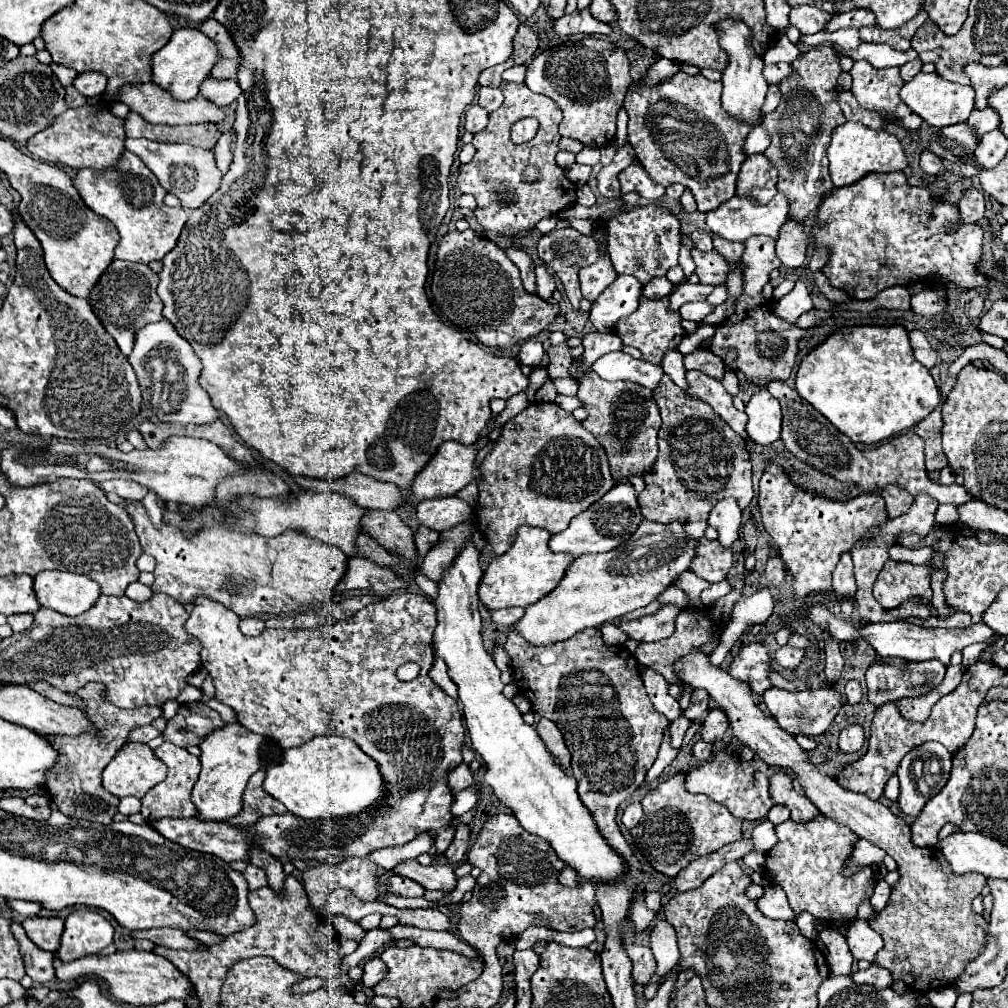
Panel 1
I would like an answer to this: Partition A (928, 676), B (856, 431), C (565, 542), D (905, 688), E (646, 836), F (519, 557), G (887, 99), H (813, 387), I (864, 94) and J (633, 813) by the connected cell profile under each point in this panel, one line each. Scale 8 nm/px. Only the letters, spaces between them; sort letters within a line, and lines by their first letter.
A D
B H
C
E
F
G I
J

